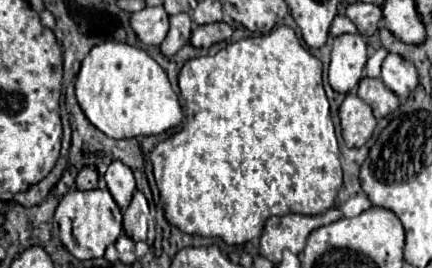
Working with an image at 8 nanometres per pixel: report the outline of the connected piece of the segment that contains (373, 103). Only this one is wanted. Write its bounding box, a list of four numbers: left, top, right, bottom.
[357,77,399,119]

